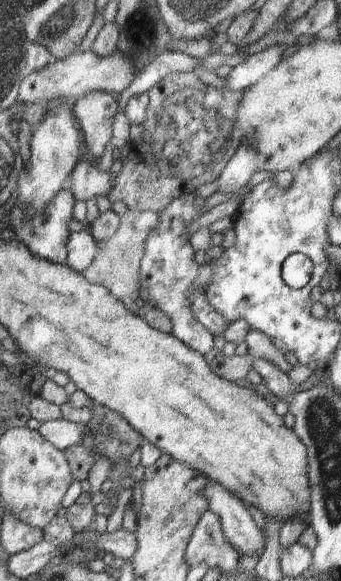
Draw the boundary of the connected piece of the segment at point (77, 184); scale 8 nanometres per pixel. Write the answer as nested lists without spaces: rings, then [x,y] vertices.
[[[81,161],[73,166],[67,188],[74,201],[95,200],[98,196],[108,197],[114,183],[110,171],[101,171],[96,162]]]

